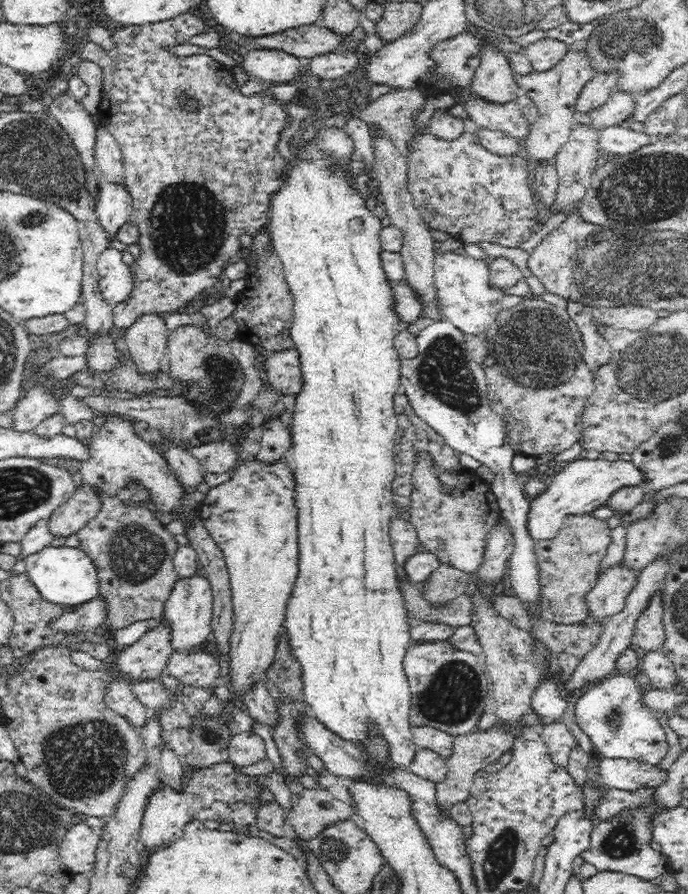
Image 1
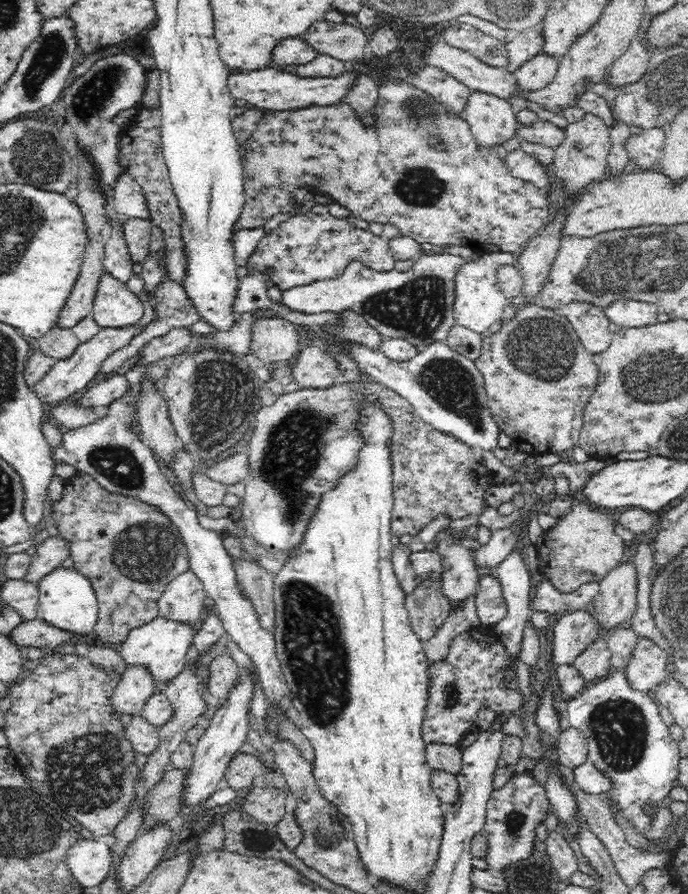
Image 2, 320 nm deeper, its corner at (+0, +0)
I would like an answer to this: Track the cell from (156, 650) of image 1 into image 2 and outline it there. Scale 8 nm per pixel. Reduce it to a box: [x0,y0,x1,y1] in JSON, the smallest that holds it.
[111,663,163,715]

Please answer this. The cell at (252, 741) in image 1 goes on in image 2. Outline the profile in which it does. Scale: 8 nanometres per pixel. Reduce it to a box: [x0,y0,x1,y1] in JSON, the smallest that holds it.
[225,752,264,791]

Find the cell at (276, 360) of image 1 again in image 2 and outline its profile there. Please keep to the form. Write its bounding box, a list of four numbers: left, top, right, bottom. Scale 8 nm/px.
[290,341,339,389]

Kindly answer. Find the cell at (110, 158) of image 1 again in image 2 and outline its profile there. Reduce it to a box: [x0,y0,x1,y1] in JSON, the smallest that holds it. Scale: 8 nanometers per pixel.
[110,170,149,219]

